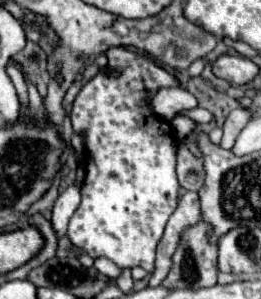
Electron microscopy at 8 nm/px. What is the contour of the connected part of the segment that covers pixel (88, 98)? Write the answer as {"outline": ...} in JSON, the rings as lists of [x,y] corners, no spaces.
{"outline":[[[113,46],[107,52],[107,66],[117,68],[121,76],[103,76],[97,74],[93,80],[89,80],[83,90],[77,94],[73,102],[71,122],[73,130],[87,136],[87,150],[85,150],[85,182],[81,186],[81,204],[71,216],[67,236],[73,242],[75,248],[87,252],[89,256],[105,256],[111,262],[115,262],[119,268],[133,268],[141,266],[147,272],[153,270],[155,262],[155,246],[159,238],[163,236],[163,228],[177,208],[179,200],[179,182],[175,174],[175,140],[171,134],[169,122],[157,118],[151,112],[149,100],[143,104],[143,96],[149,90],[149,96],[155,94],[159,88],[177,86],[179,82],[167,74],[161,66],[151,62],[149,58],[131,52],[123,46]]]}

